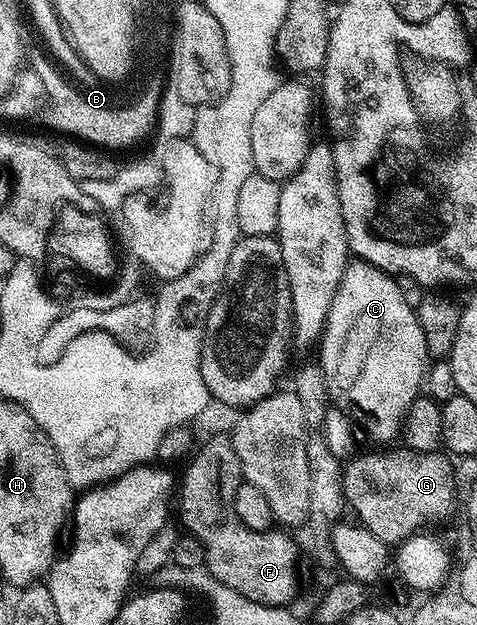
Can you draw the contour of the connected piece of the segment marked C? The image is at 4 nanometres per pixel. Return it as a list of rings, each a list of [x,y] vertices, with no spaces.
[[[351,259],[332,298],[320,343],[320,363],[331,401],[361,427],[363,424],[368,435],[378,440],[390,440],[393,436],[395,439],[402,431],[402,419],[406,417],[408,406],[412,406],[420,394],[421,388],[418,387],[422,384],[428,361],[424,330],[420,330],[418,313],[408,306],[408,302],[404,302],[397,279],[391,273],[367,264],[365,260]]]

